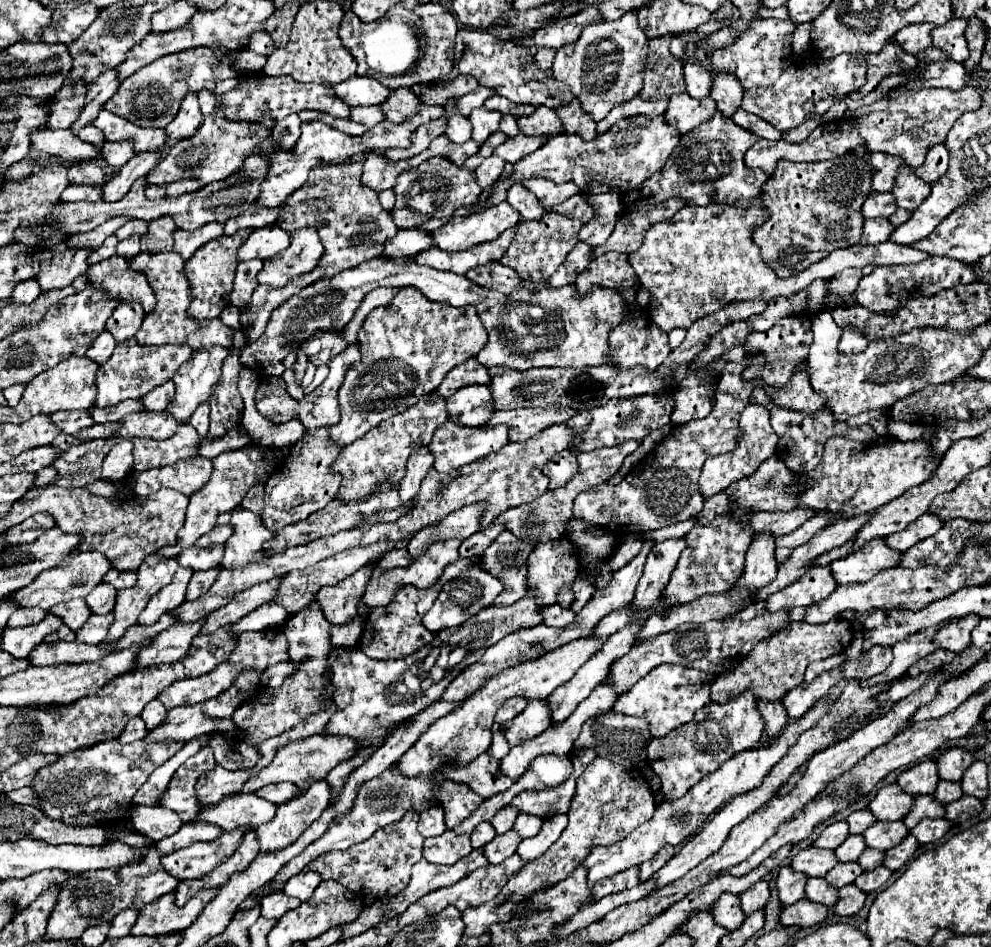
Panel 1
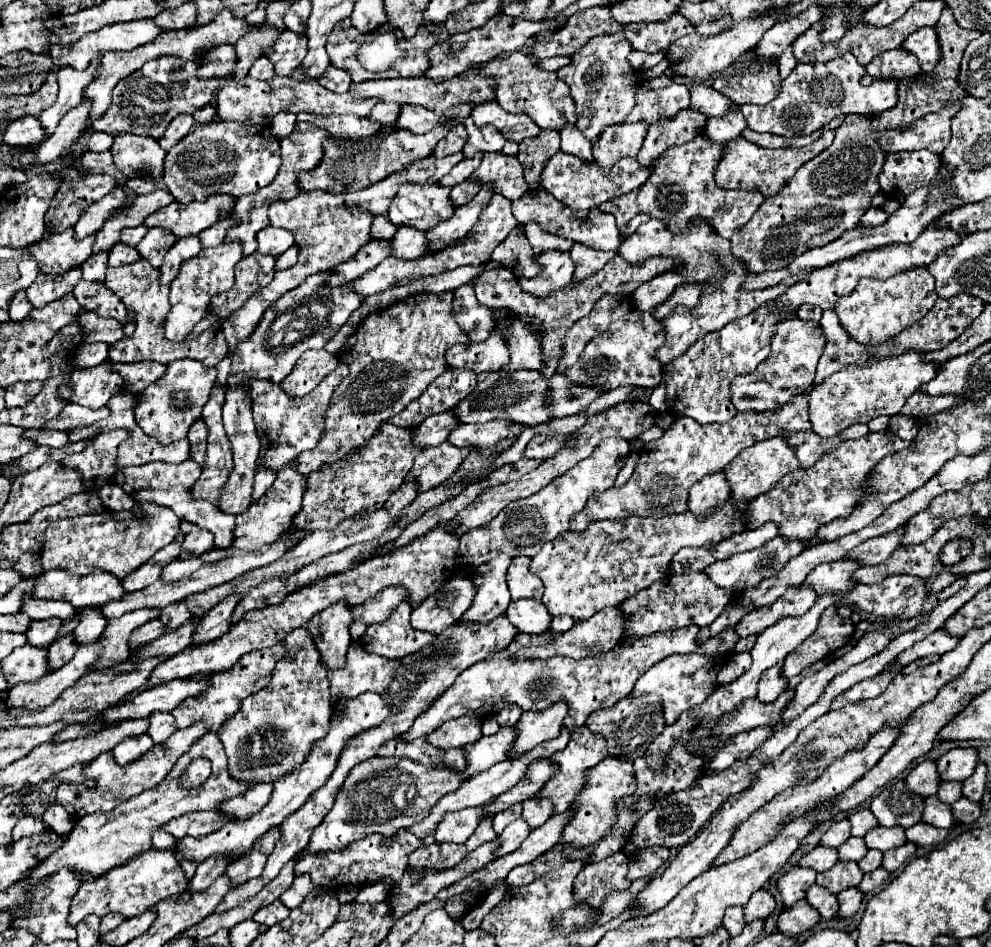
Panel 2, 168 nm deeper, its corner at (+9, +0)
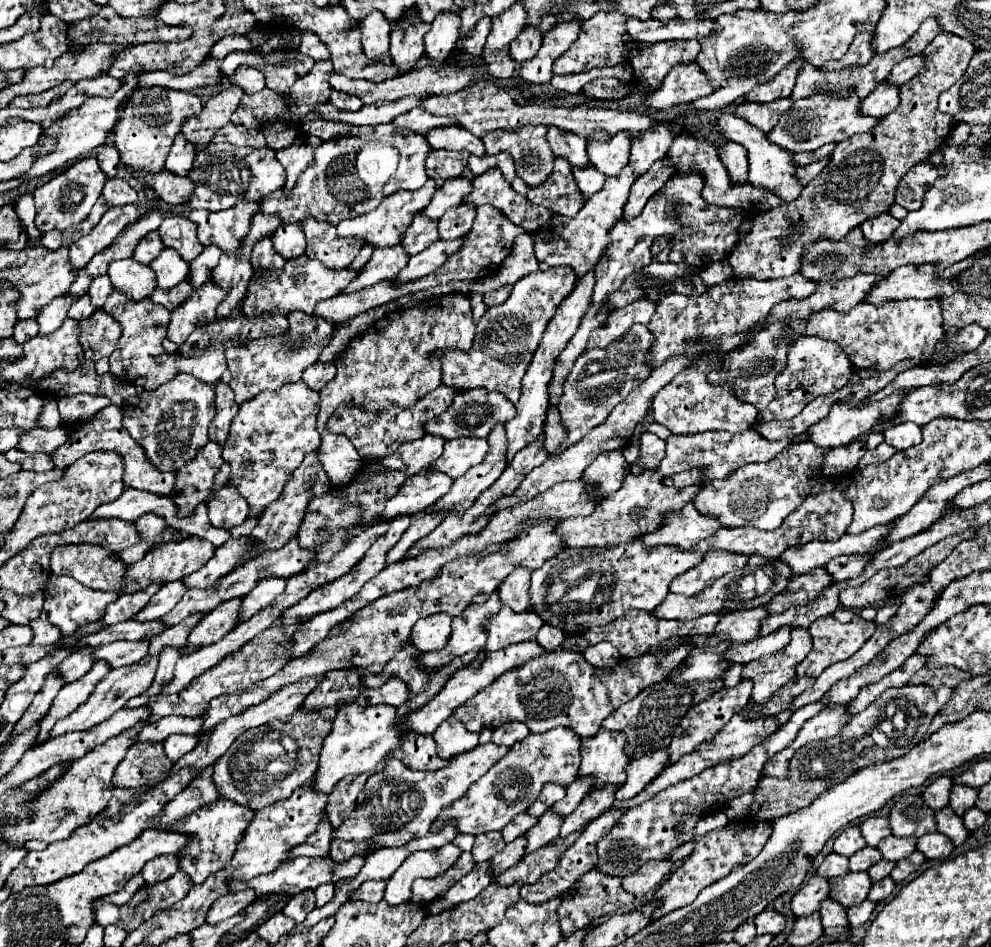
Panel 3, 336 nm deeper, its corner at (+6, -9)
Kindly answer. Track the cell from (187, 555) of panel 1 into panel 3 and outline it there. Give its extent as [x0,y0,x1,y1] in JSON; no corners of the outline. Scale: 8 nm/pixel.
[133,583,185,621]

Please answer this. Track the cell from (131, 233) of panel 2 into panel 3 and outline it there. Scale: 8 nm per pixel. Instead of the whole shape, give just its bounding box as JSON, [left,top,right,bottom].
[133,231,163,265]

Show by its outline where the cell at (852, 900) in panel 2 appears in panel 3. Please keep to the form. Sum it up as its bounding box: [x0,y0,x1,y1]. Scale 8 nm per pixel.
[847,899,875,927]

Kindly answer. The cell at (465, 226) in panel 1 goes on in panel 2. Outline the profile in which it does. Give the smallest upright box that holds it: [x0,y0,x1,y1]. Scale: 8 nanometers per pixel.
[392,226,430,260]

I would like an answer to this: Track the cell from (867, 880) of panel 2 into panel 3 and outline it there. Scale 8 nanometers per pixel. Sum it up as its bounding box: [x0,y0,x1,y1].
[869,877,897,901]

